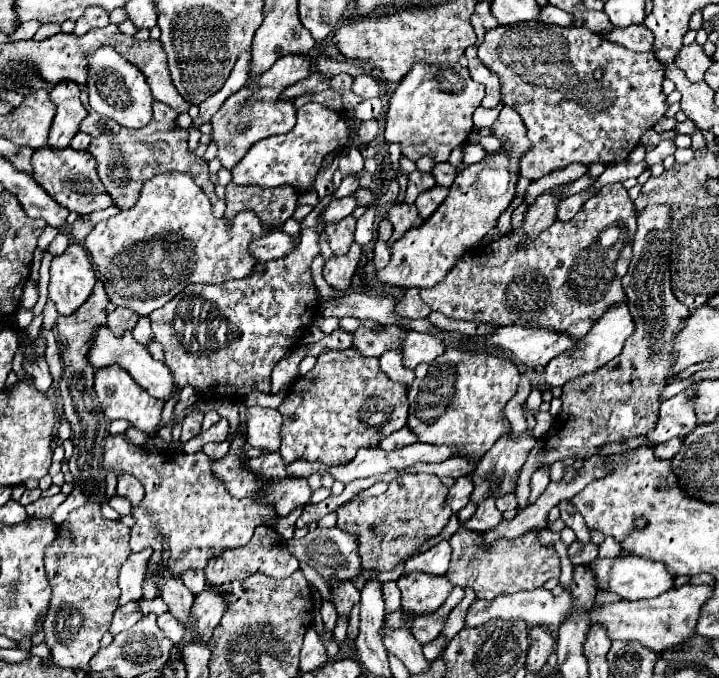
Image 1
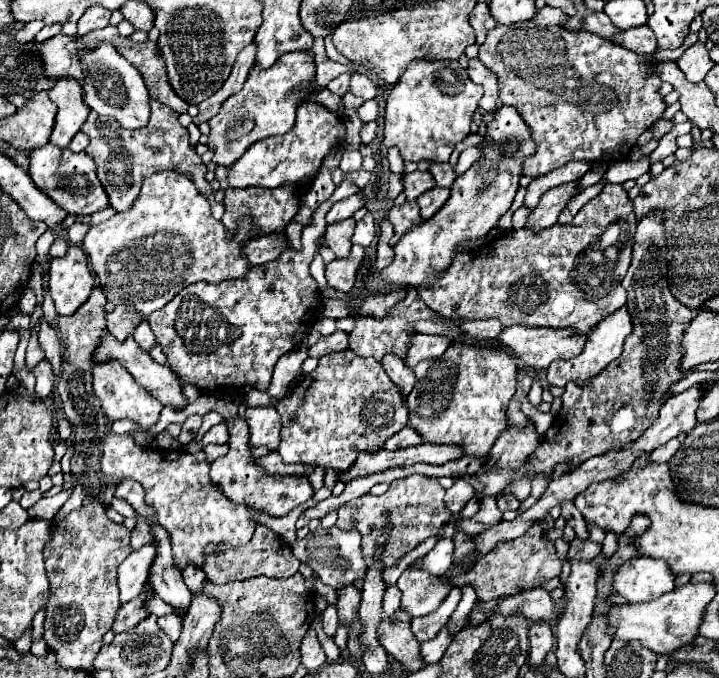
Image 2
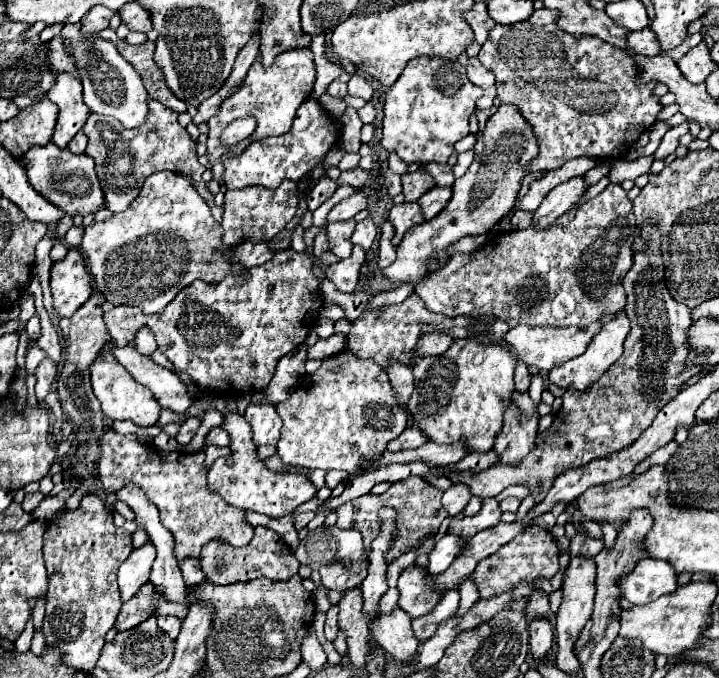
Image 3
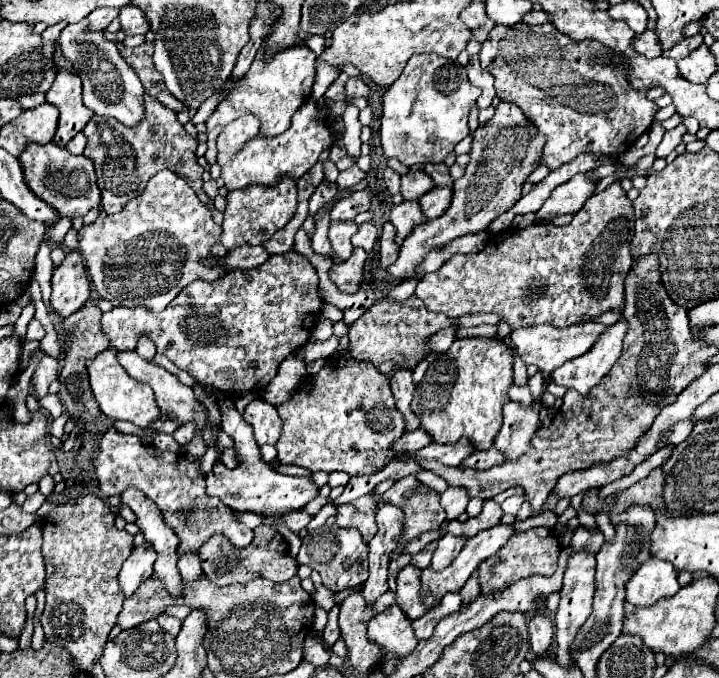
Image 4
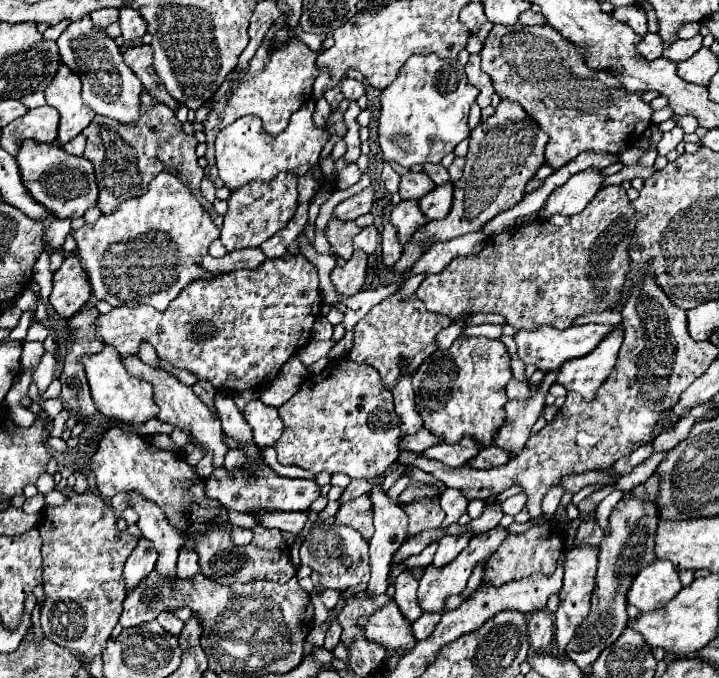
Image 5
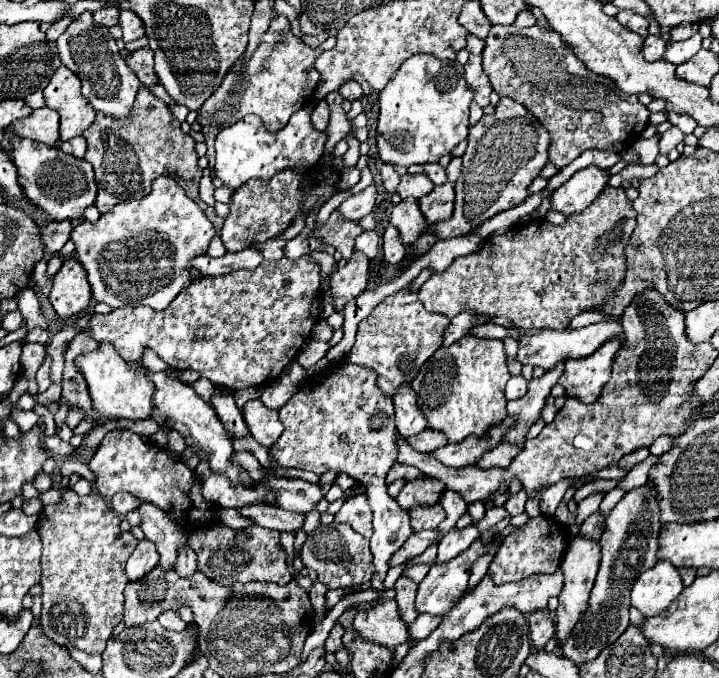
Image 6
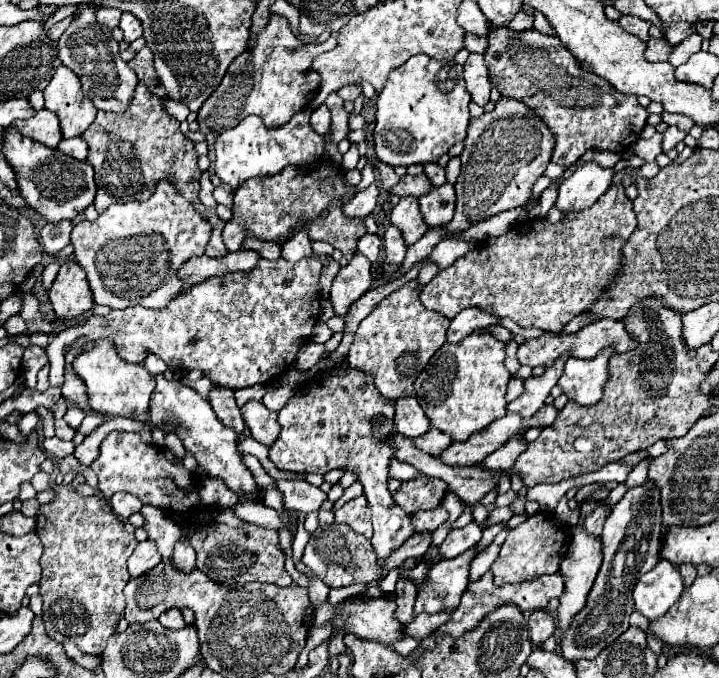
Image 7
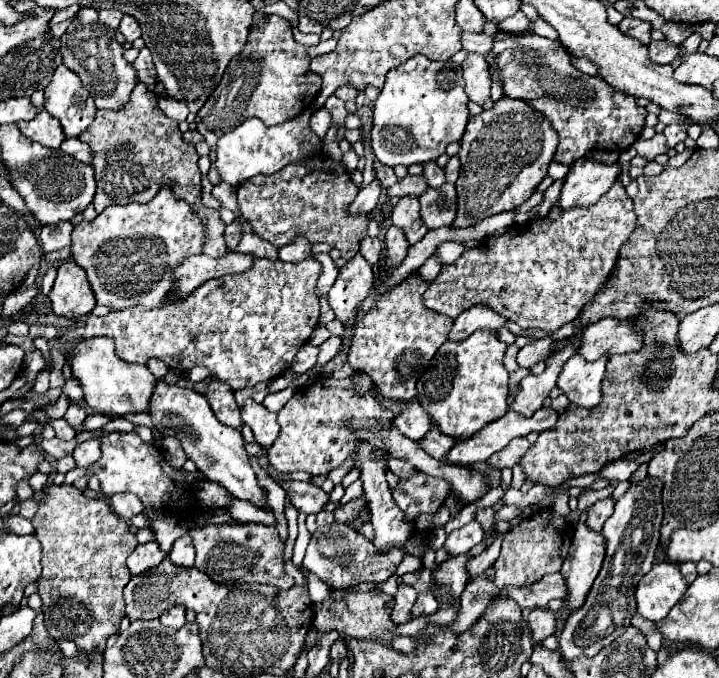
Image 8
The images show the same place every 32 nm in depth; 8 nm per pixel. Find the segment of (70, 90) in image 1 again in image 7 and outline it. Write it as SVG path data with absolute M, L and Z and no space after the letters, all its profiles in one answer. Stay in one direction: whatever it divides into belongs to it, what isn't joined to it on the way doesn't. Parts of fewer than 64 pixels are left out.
M64 66L56 68L50 84L44 88L44 100L46 108L58 114L62 136L66 140L82 136L96 118L94 104L82 94L80 78Z

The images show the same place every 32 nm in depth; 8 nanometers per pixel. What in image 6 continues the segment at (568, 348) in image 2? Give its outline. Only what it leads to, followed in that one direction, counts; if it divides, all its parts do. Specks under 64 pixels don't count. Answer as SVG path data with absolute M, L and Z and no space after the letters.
M600 322L600 324L590 324L584 328L566 328L566 330L552 330L552 328L542 328L538 334L520 334L518 338L518 360L522 364L532 364L540 366L544 370L552 370L558 362L564 362L568 358L584 358L596 352L600 344L604 344L610 338L624 338L624 332L620 328L620 322Z

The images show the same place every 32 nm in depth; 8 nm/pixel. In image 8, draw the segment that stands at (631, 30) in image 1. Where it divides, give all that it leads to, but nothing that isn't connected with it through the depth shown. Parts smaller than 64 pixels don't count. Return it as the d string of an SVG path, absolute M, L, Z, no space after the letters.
M650 40L650 44L648 44L648 58L658 64L670 64L674 60L676 52L678 52L678 46L674 46L666 40Z

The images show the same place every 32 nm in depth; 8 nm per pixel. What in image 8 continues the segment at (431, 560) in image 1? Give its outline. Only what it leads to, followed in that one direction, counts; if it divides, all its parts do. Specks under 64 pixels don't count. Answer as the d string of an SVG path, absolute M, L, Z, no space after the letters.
M472 520L470 524L466 524L460 530L454 530L452 534L448 534L446 542L444 542L444 550L448 552L448 556L458 556L468 552L472 546L476 546L480 540L484 538L484 530L482 526Z

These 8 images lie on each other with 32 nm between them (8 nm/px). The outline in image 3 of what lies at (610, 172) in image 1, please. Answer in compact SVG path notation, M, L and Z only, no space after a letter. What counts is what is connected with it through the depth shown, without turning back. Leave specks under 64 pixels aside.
M644 156L644 158L638 158L634 162L616 160L616 162L612 162L608 178L610 178L610 182L622 184L624 180L636 180L638 176L648 174L650 166L652 166L652 156Z

